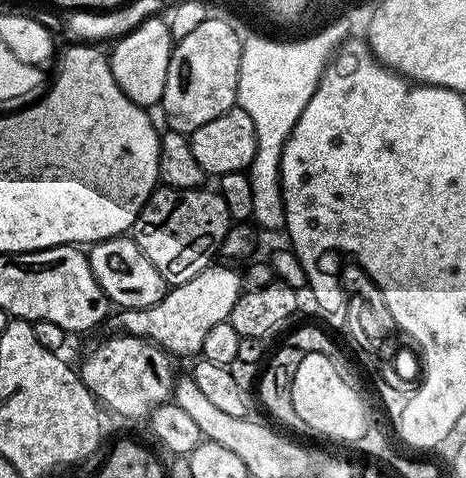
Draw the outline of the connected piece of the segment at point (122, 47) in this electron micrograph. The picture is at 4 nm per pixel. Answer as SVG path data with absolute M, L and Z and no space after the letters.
M153 17L145 23L139 23L135 29L128 34L120 36L115 40L113 51L110 51L110 62L114 81L139 107L145 109L155 108L160 102L162 93L166 89L166 69L170 69L170 57L174 40L167 22L163 18Z

